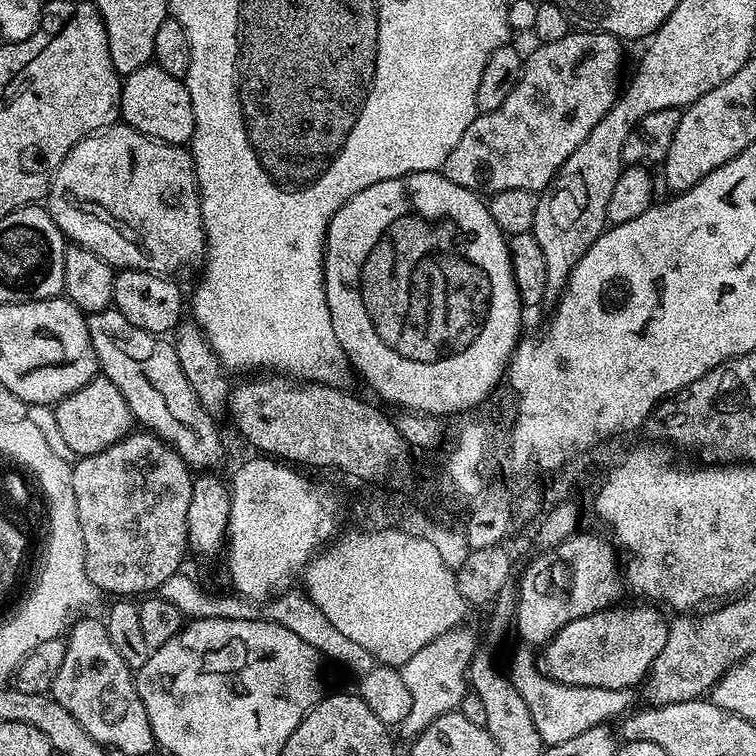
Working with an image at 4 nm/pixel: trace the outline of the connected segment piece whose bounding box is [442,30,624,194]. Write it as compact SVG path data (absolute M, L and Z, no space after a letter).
M570 30L564 38L537 43L535 47L529 56L527 53L518 82L514 90L506 94L506 102L502 102L498 110L477 114L474 122L466 126L466 134L462 134L458 146L450 150L442 169L450 182L458 182L458 186L477 194L491 194L507 188L539 194L551 184L566 158L586 142L586 134L590 134L614 106L622 88L620 63L624 60L624 52L620 49L620 37L602 31Z

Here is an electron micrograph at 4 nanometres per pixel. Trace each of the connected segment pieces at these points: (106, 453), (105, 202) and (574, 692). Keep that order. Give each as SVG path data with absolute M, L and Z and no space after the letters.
M147 430L133 431L114 446L110 446L98 454L79 457L71 467L75 505L78 508L78 523L82 528L83 545L85 546L86 574L90 578L90 582L101 593L109 592L109 597L112 598L140 598L145 594L155 593L171 575L181 571L180 563L183 562L184 555L189 555L190 552L186 514L190 511L190 490L194 479L193 469L188 467L188 464L173 450L170 444L158 436L153 436Z
M117 122L102 132L94 132L73 146L70 154L66 154L66 158L52 173L46 207L48 213L54 218L54 222L71 243L80 244L86 250L98 254L98 258L102 258L116 270L133 268L143 272L156 272L159 276L172 278L177 275L175 272L180 272L183 268L190 267L191 264L199 265L204 259L204 223L200 217L200 189L196 186L196 167L192 165L191 151L179 144L163 144L160 140L152 140L123 122Z
M520 646L516 652L516 661L512 664L510 679L518 694L522 694L522 702L530 709L530 718L534 718L534 727L538 729L538 734L546 746L558 746L558 742L567 742L577 734L582 734L585 730L590 730L599 724L608 724L612 719L623 717L629 711L628 706L632 702L633 689L623 688L622 690L602 690L602 686L570 686L557 680L553 680L543 667L538 663L531 647Z

